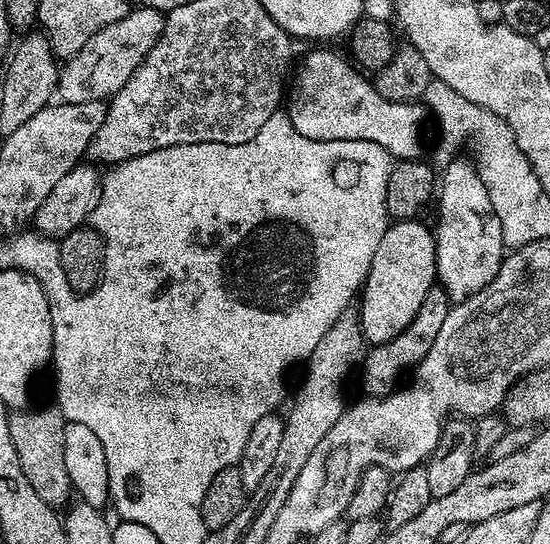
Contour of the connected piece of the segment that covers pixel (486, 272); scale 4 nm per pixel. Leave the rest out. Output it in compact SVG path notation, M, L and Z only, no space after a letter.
M471 160L449 162L438 181L440 222L434 225L436 235L436 276L449 298L472 297L498 275L506 256L502 223L490 203L490 191L482 183L480 172Z

